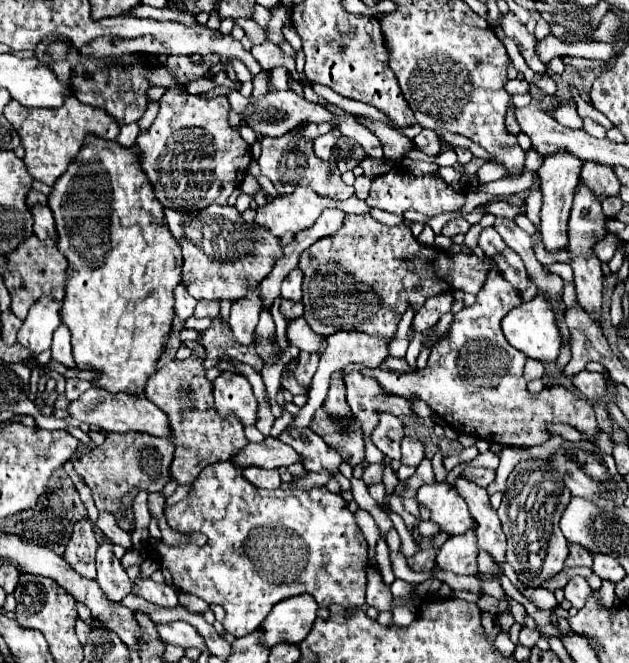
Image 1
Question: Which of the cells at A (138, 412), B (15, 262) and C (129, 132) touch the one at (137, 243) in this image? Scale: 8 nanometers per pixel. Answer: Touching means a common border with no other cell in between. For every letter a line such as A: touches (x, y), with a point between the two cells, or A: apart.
A: touches (118, 392)
B: touches (68, 267)
C: touches (122, 144)

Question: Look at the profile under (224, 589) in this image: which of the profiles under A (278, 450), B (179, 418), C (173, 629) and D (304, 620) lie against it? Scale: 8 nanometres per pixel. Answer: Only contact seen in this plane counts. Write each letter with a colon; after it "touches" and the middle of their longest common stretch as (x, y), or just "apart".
A: touches (235, 465)
B: touches (206, 466)
C: apart
D: touches (285, 599)

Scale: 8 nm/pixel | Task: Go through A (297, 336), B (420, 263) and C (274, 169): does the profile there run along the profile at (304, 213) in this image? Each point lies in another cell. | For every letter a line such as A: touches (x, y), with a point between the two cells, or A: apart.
A: apart
B: touches (356, 213)
C: touches (300, 186)

